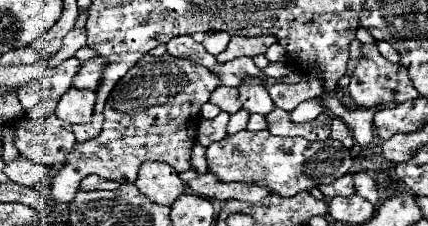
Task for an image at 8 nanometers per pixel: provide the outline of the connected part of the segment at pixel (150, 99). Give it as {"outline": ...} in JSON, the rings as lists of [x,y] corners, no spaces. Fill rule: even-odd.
{"outline":[[[146,53],[110,93],[104,107],[102,133],[90,143],[76,143],[68,155],[68,165],[54,175],[50,187],[52,203],[70,203],[80,181],[90,173],[118,183],[134,183],[144,161],[164,161],[176,173],[194,169],[190,163],[198,129],[194,121],[200,119],[200,107],[218,85],[218,75],[200,63],[168,53],[162,57]]]}

